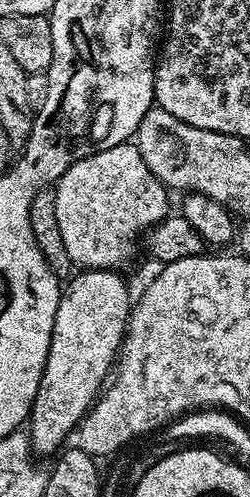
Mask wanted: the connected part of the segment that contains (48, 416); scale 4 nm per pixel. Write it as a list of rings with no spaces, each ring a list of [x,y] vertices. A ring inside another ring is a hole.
[[[84,269],[75,272],[61,290],[56,319],[52,323],[52,343],[48,347],[48,359],[44,363],[40,387],[36,391],[36,399],[28,418],[30,448],[35,454],[54,455],[67,444],[68,438],[82,422],[82,416],[94,406],[111,376],[112,366],[120,356],[122,339],[126,336],[126,324],[130,322],[132,308],[130,289],[122,276],[121,272],[113,269]]]

